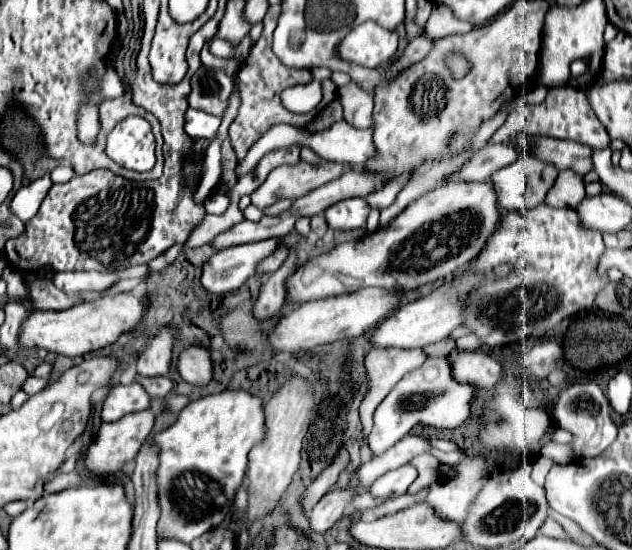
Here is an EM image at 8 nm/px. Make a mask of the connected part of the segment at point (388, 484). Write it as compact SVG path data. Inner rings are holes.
M402 465L390 473L384 473L374 481L370 493L374 497L396 497L408 491L412 481L418 477L418 471L412 465Z

